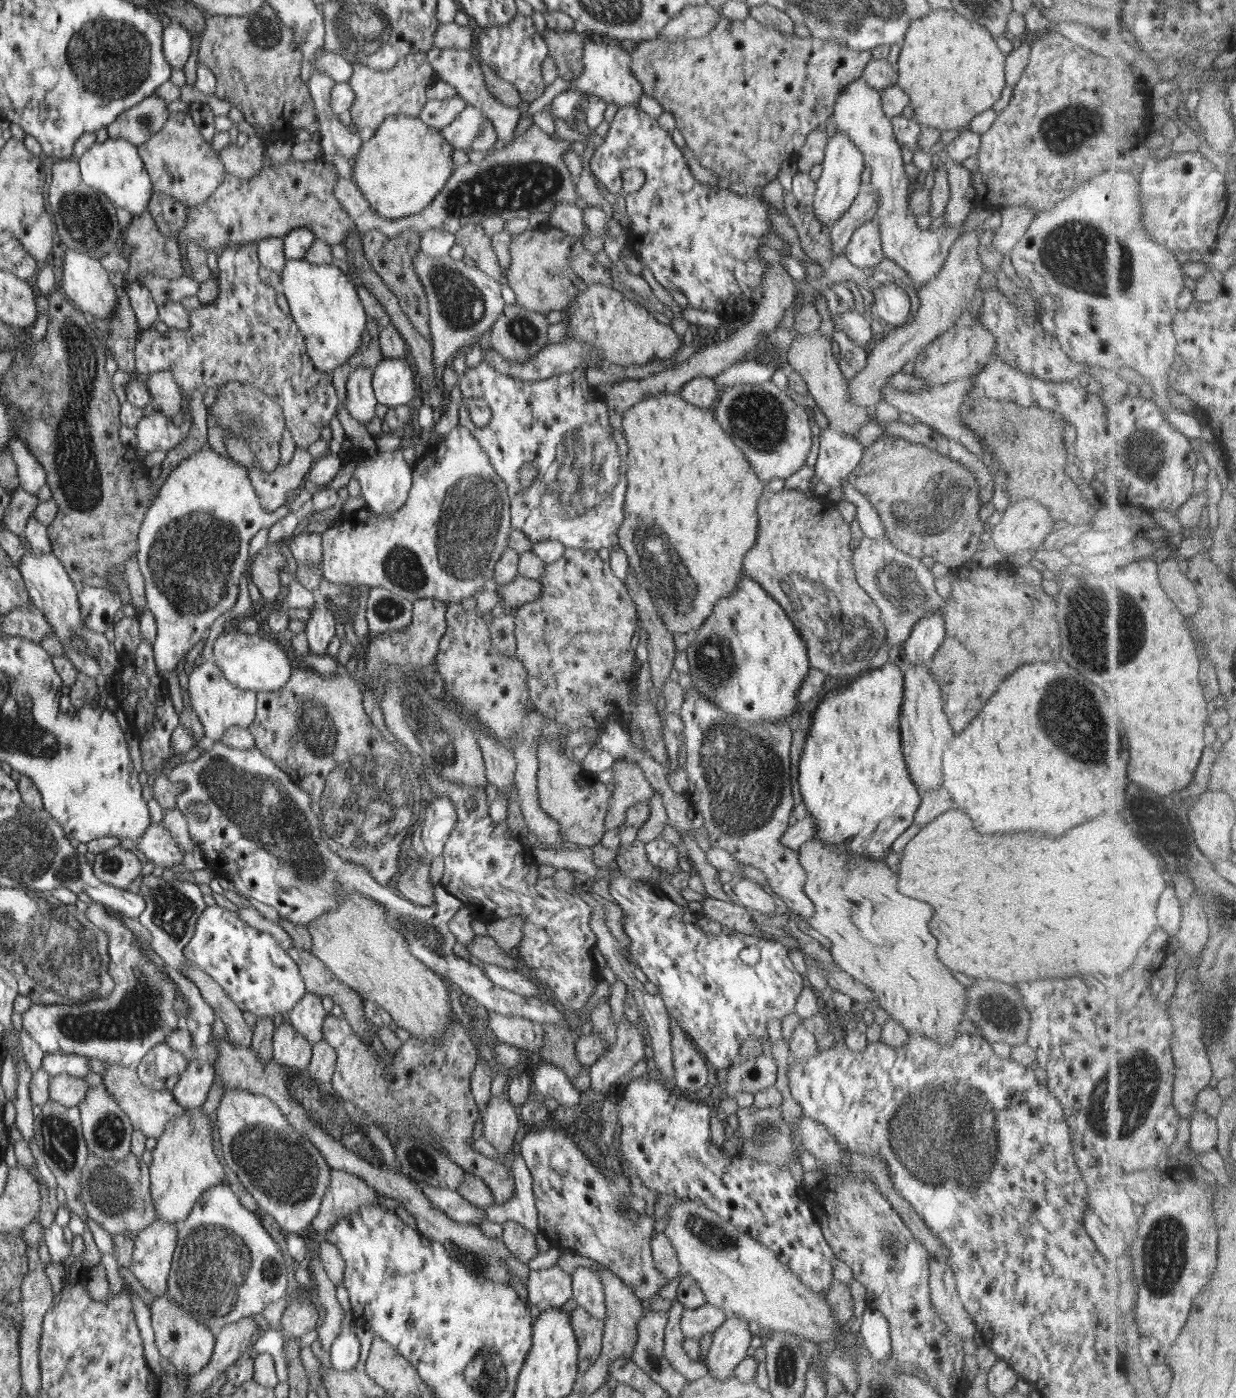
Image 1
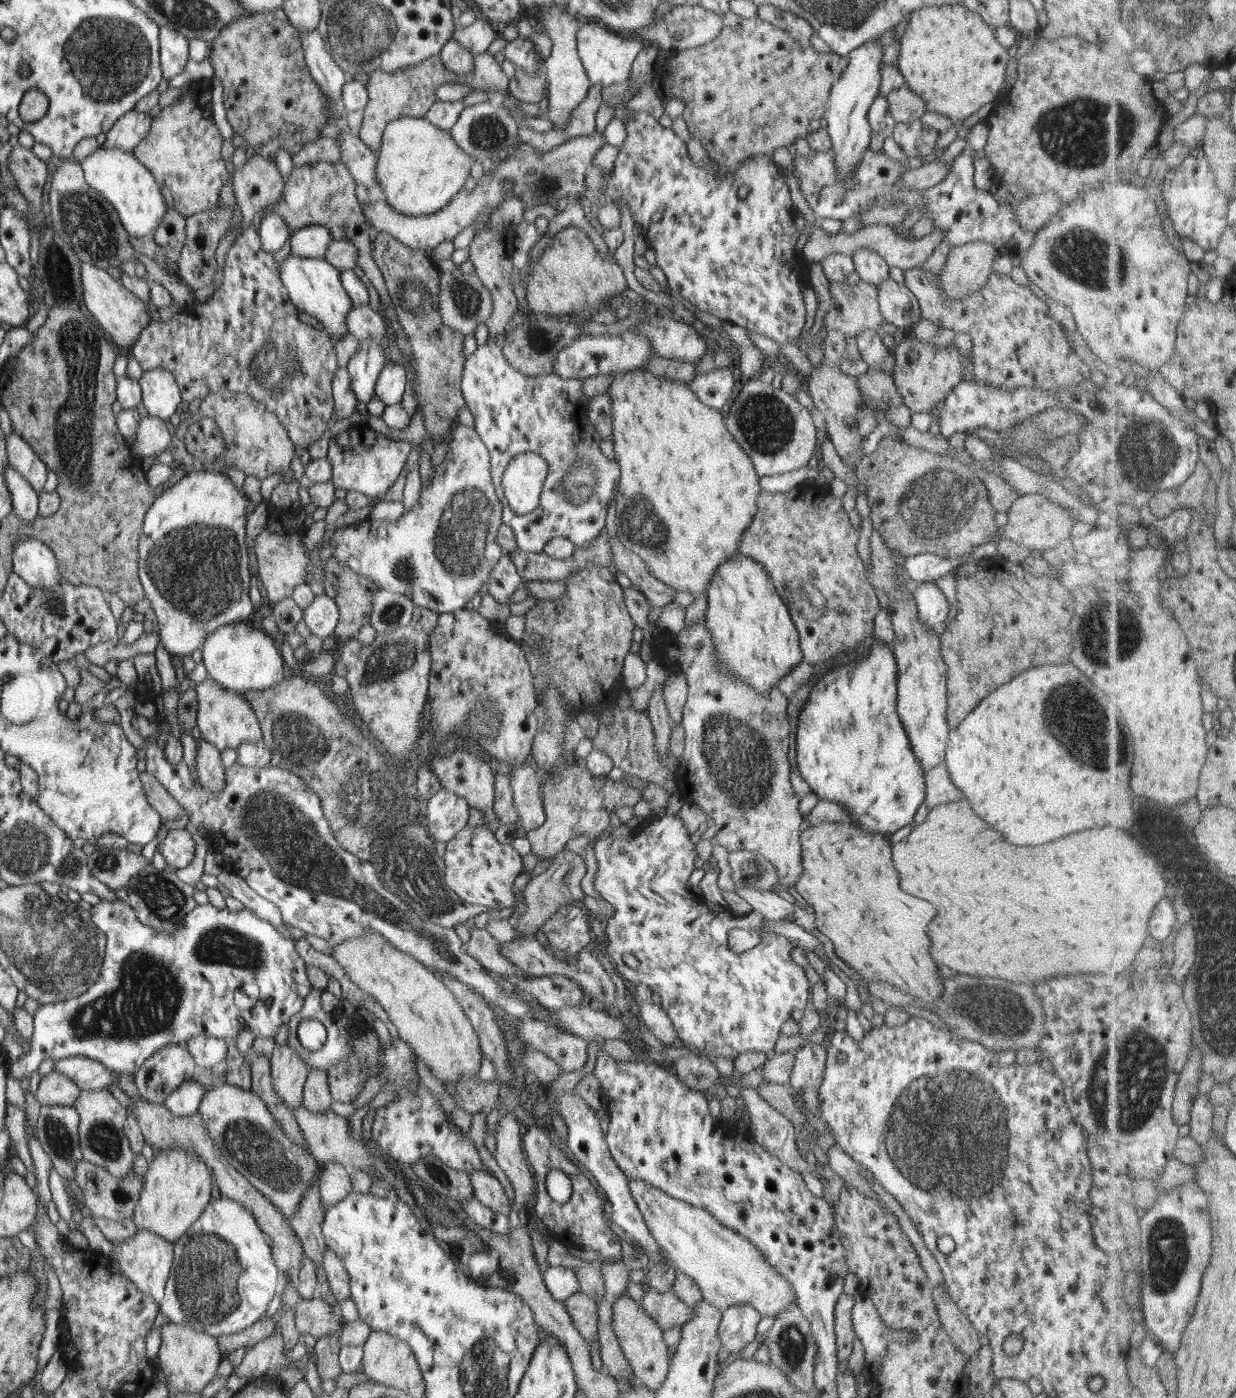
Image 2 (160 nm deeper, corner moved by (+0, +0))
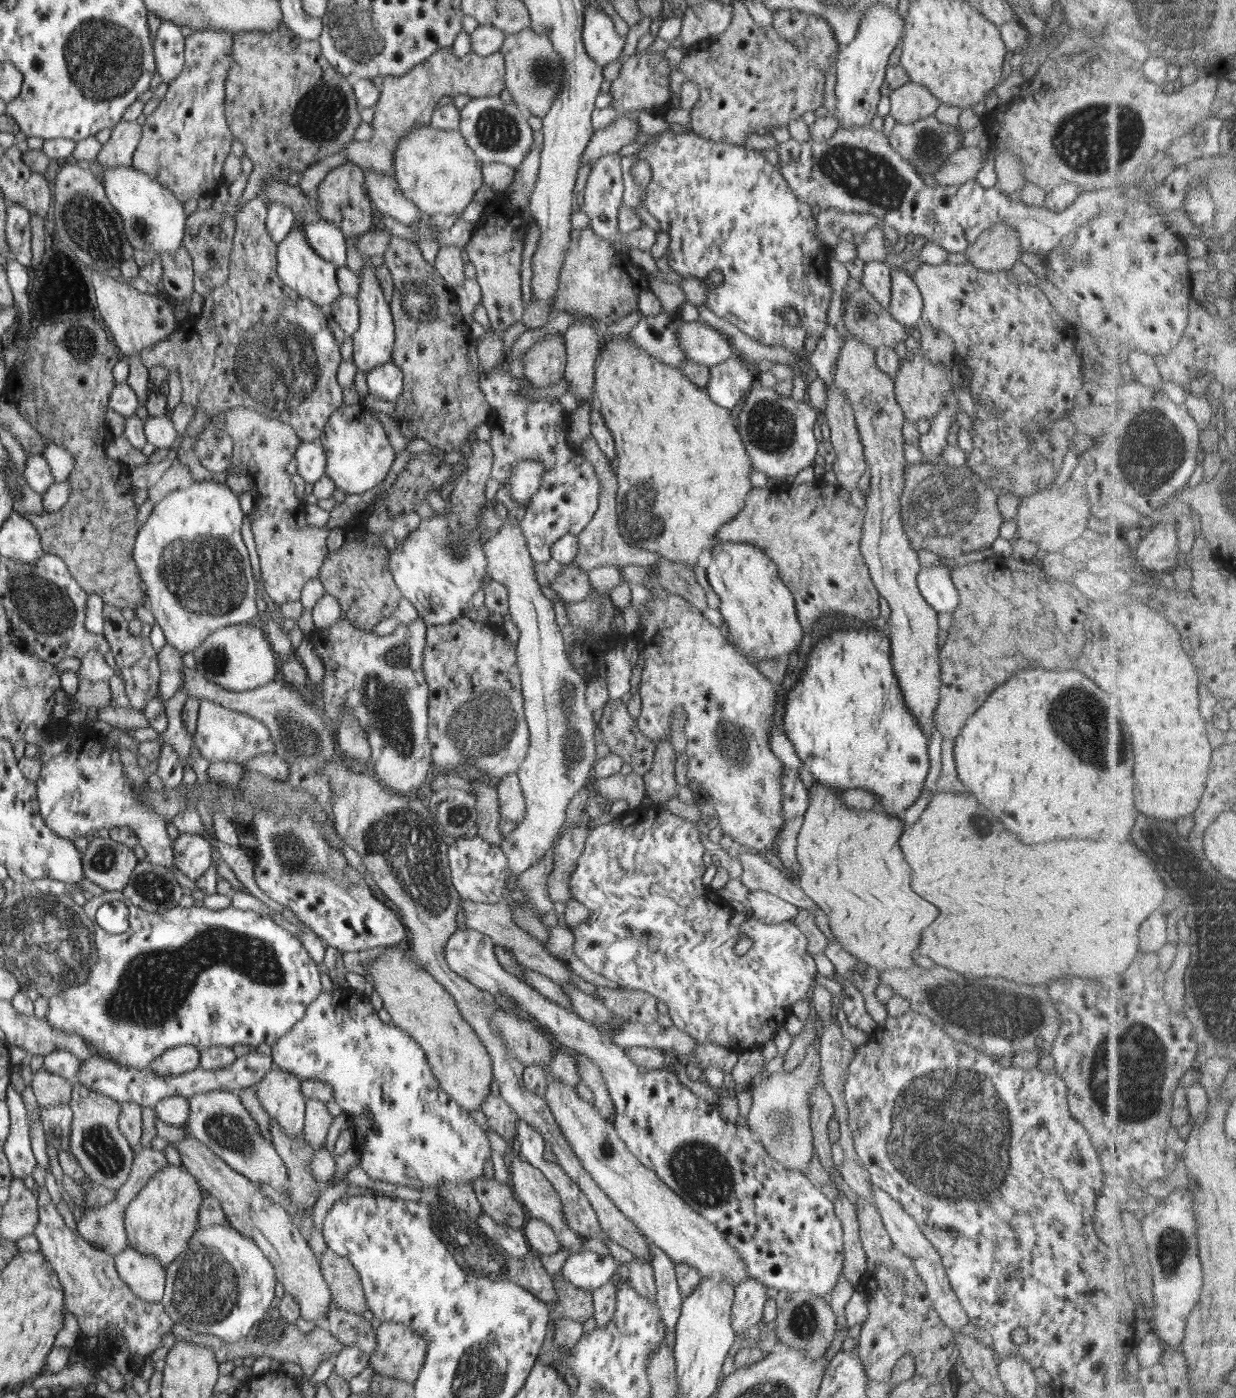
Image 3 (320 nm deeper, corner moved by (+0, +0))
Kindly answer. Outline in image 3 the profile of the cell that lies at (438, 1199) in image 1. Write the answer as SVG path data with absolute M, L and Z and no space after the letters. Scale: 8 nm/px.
M483 1211L477 1219L477 1224L504 1254L512 1258L524 1258L529 1253L530 1247L522 1229L498 1224Z

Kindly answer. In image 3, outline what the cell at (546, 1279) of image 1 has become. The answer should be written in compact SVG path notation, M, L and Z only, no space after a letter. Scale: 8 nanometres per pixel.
M583 1250L566 1259L560 1274L575 1287L595 1291L611 1282L616 1269L617 1262L612 1255L601 1257L596 1252Z

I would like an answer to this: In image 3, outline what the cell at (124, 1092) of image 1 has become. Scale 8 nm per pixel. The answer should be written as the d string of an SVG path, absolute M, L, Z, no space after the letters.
M187 1127L186 1134L187 1137L181 1142L172 1143L180 1153L182 1165L202 1188L221 1202L231 1226L242 1232L242 1237L252 1239L265 1253L274 1267L277 1281L286 1293L298 1301L302 1318L316 1323L316 1326L322 1326L331 1309L331 1292L321 1273L319 1256L314 1254L314 1250L301 1236L299 1227L290 1218L288 1211L285 1207L272 1203L271 1198L264 1196L260 1187L249 1177L233 1169L217 1153L191 1136Z

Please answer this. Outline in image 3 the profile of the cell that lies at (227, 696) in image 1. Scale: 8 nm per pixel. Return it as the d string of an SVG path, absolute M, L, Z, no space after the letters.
M211 700L199 703L197 727L193 734L193 742L198 746L200 755L210 763L220 761L233 762L244 768L244 765L267 752L275 752L273 735L269 728L259 719L230 709Z

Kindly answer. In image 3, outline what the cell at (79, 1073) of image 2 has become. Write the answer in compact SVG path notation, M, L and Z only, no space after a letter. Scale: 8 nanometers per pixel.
M256 1052L239 1057L232 1064L216 1071L203 1069L199 1066L194 1070L174 1076L160 1076L148 1068L137 1069L136 1067L119 1065L114 1061L106 1060L102 1056L82 1060L82 1062L76 1080L73 1082L84 1085L84 1088L90 1088L92 1092L100 1092L113 1097L116 1101L124 1103L134 1100L138 1105L150 1108L153 1108L160 1100L172 1096L188 1098L211 1091L238 1092L244 1088L256 1086L266 1076L266 1073L274 1067L271 1056Z

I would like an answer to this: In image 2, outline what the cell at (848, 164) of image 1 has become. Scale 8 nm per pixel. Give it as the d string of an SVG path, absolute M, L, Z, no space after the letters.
M874 40L862 44L860 48L847 54L848 66L842 72L842 78L832 85L829 104L824 112L827 132L832 142L831 150L835 153L835 163L839 179L845 183L853 179L855 168L871 143L872 128L868 120L868 111L874 99L879 96L880 68L882 64L882 44Z

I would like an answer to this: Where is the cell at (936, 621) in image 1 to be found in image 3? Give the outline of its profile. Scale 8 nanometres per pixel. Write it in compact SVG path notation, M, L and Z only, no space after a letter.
M940 561L919 571L917 583L920 594L937 614L953 612L958 606L959 592L952 580L952 571L946 563Z

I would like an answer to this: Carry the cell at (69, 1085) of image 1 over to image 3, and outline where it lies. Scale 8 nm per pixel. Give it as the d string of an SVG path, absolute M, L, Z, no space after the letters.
M41 1068L33 1074L31 1088L41 1109L68 1104L73 1096L73 1081Z

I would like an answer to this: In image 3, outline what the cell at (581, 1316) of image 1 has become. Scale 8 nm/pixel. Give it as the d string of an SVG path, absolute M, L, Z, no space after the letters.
M560 1273L553 1276L553 1285L557 1290L558 1311L582 1324L593 1316L593 1291L575 1287Z

